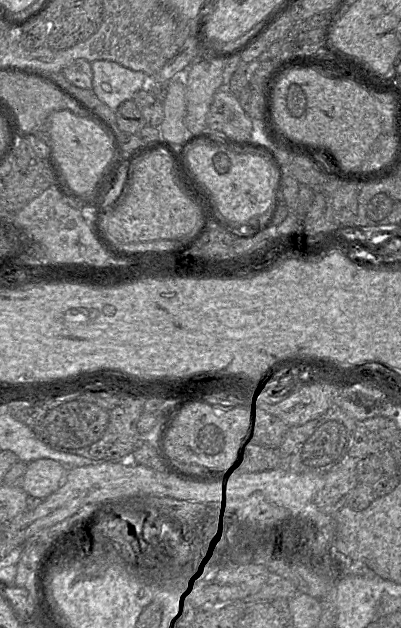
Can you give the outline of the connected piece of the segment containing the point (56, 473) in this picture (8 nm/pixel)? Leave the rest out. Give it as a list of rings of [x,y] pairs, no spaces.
[[[52,459],[27,463],[22,488],[35,499],[45,499],[57,491],[68,475],[68,468]]]

